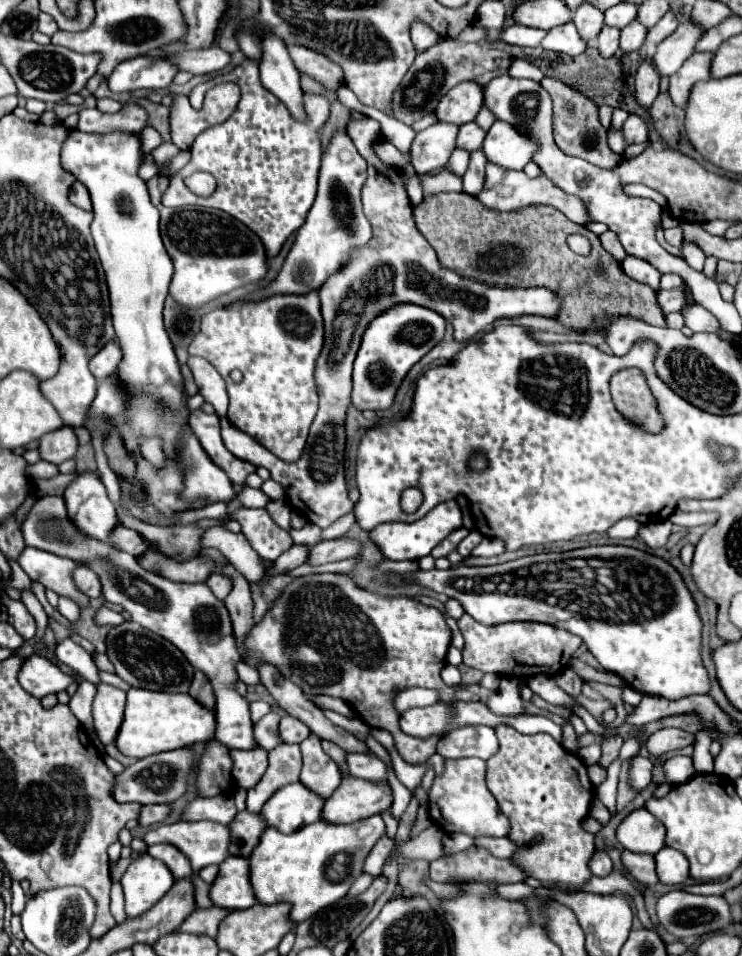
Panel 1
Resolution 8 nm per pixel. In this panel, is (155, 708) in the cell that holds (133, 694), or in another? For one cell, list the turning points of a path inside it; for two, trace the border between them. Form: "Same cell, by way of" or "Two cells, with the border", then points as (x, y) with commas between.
Same cell, by way of (151, 711)

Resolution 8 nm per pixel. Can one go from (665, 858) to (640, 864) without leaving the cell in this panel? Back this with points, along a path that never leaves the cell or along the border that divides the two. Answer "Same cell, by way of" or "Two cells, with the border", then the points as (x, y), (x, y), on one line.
Two cells, with the border (654, 855), (654, 859), (656, 862), (656, 873), (659, 882)

